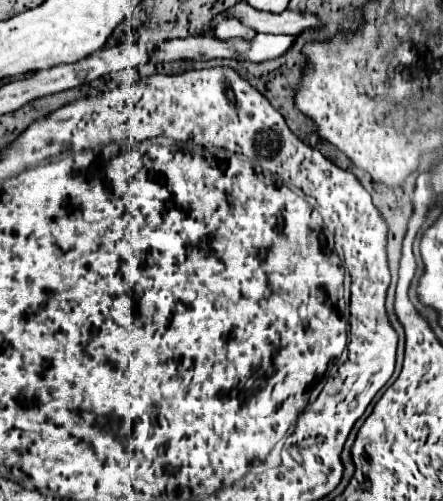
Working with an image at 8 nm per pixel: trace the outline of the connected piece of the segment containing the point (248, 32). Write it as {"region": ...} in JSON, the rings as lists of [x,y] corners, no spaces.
{"region":[[[228,16],[228,18],[224,18],[222,22],[218,22],[218,26],[216,26],[214,34],[216,34],[218,38],[232,38],[232,36],[240,36],[240,38],[252,38],[256,32],[254,32],[252,28],[244,26],[244,24],[242,24],[238,18]]]}

